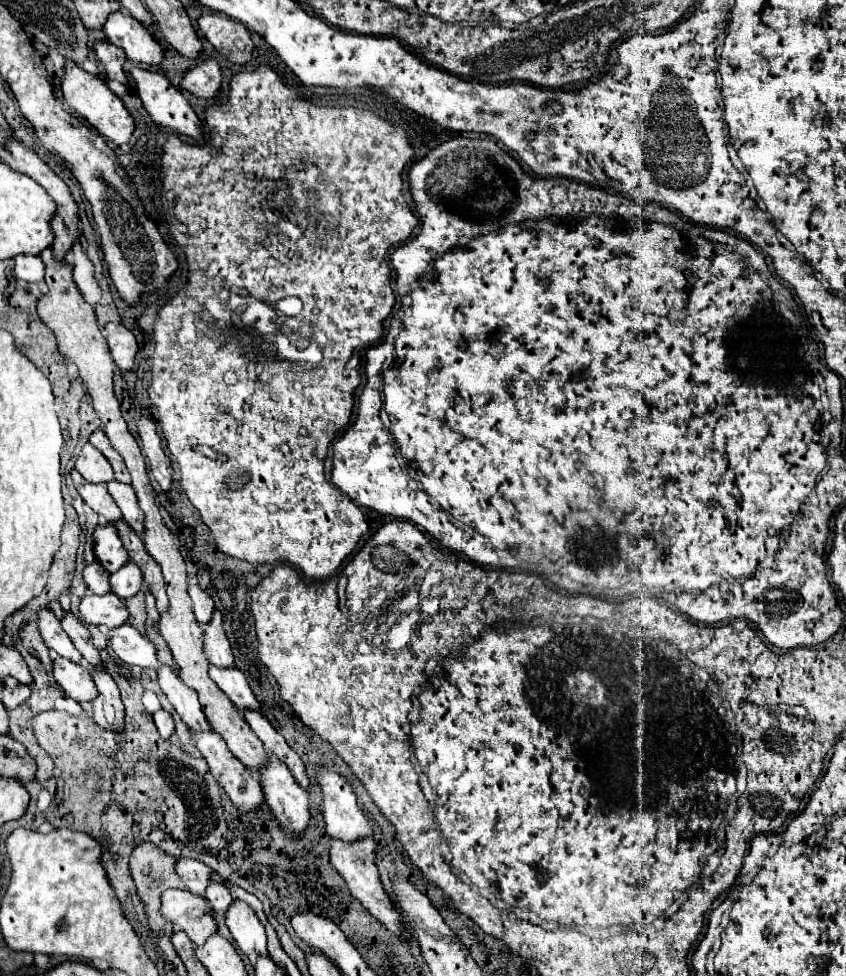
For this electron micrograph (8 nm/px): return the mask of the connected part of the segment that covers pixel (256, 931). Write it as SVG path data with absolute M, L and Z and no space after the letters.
M232 900L232 904L226 910L226 926L230 928L240 950L250 960L258 956L268 956L264 926L260 924L254 910L246 902Z

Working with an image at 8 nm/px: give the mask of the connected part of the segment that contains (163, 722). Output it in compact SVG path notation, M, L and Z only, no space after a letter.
M158 710L154 712L154 722L156 722L156 728L160 732L162 738L170 738L170 734L174 732L174 720L172 720L172 714L166 712L166 710Z

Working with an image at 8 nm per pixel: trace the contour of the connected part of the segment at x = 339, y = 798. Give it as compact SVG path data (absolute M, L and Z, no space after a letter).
M322 768L318 770L318 782L324 798L322 814L326 820L326 832L348 844L358 842L358 838L372 838L374 830L364 812L358 808L356 794L346 778Z

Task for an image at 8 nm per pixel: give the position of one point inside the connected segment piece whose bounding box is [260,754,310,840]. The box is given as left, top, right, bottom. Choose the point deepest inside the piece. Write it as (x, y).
(289, 801)

